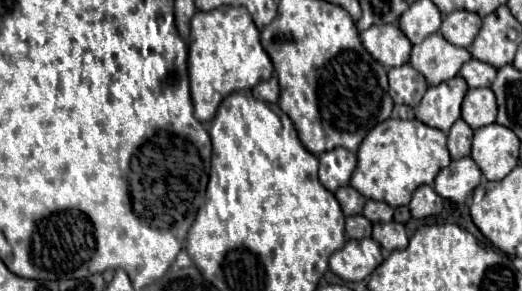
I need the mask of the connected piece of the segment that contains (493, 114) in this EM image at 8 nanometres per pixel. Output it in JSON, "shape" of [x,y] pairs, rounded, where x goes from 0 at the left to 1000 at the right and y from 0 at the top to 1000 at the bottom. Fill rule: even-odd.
{"shape":[[[902,302],[883,364],[883,405],[906,440],[944,426],[952,405],[948,323],[941,302]]]}

